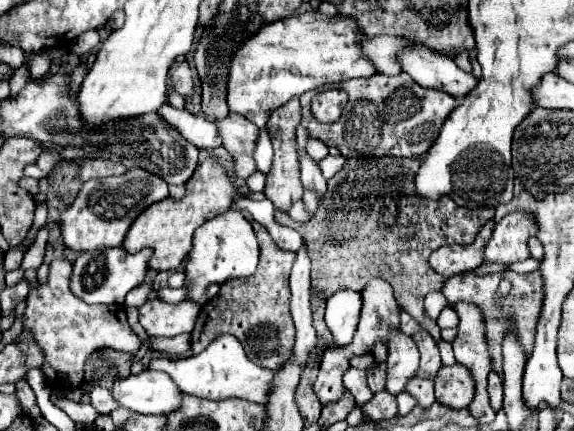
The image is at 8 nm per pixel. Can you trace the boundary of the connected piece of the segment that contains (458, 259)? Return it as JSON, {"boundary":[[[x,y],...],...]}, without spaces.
{"boundary":[[[489,221],[477,233],[477,239],[471,245],[443,245],[441,249],[433,251],[429,257],[431,268],[445,279],[477,269],[481,265],[481,249],[485,247],[485,241],[489,241],[491,231],[493,223]]]}

